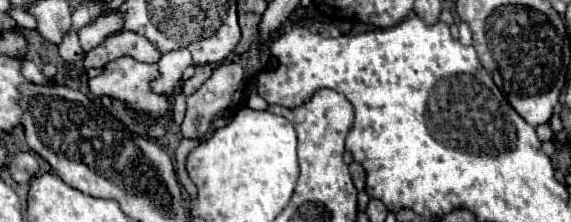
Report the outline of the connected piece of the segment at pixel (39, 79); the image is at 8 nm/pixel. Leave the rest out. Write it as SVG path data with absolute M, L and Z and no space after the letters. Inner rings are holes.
M21 56L18 58L22 60L21 71L27 80L37 85L50 85L55 82L54 78L46 78L32 60Z

